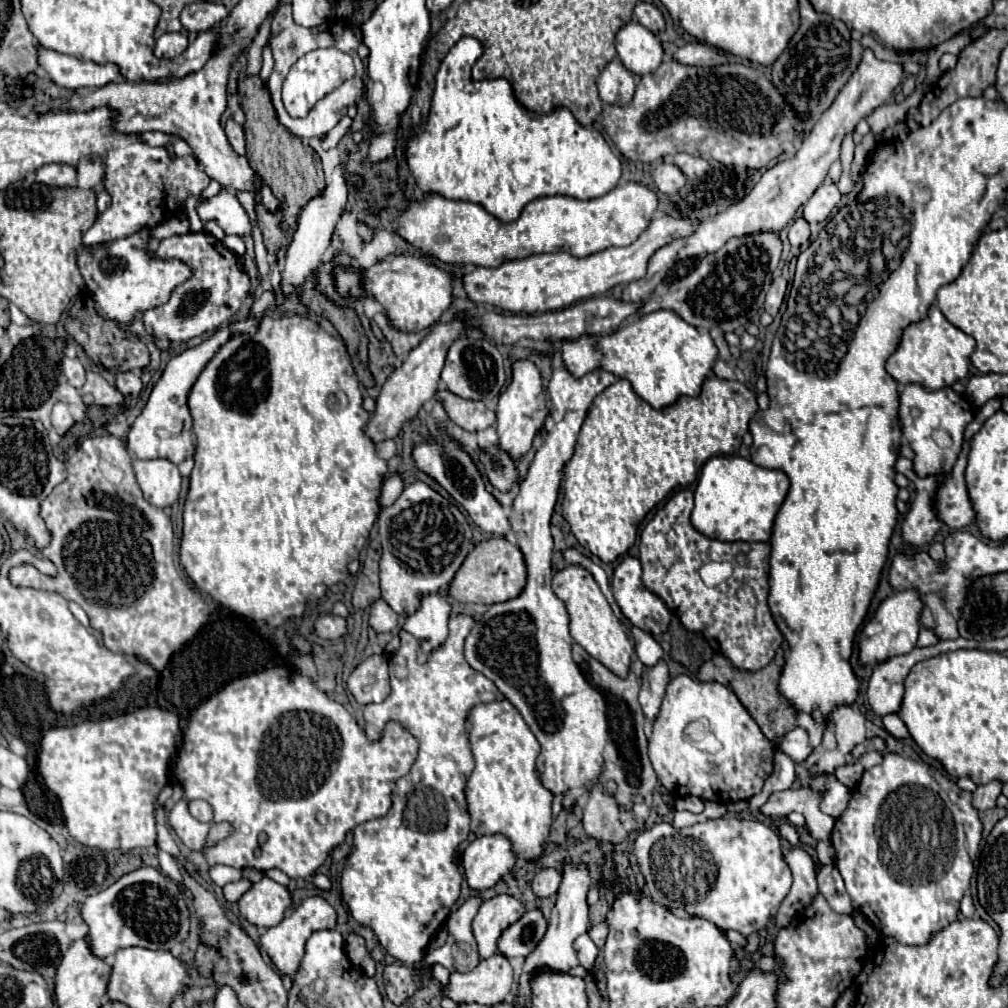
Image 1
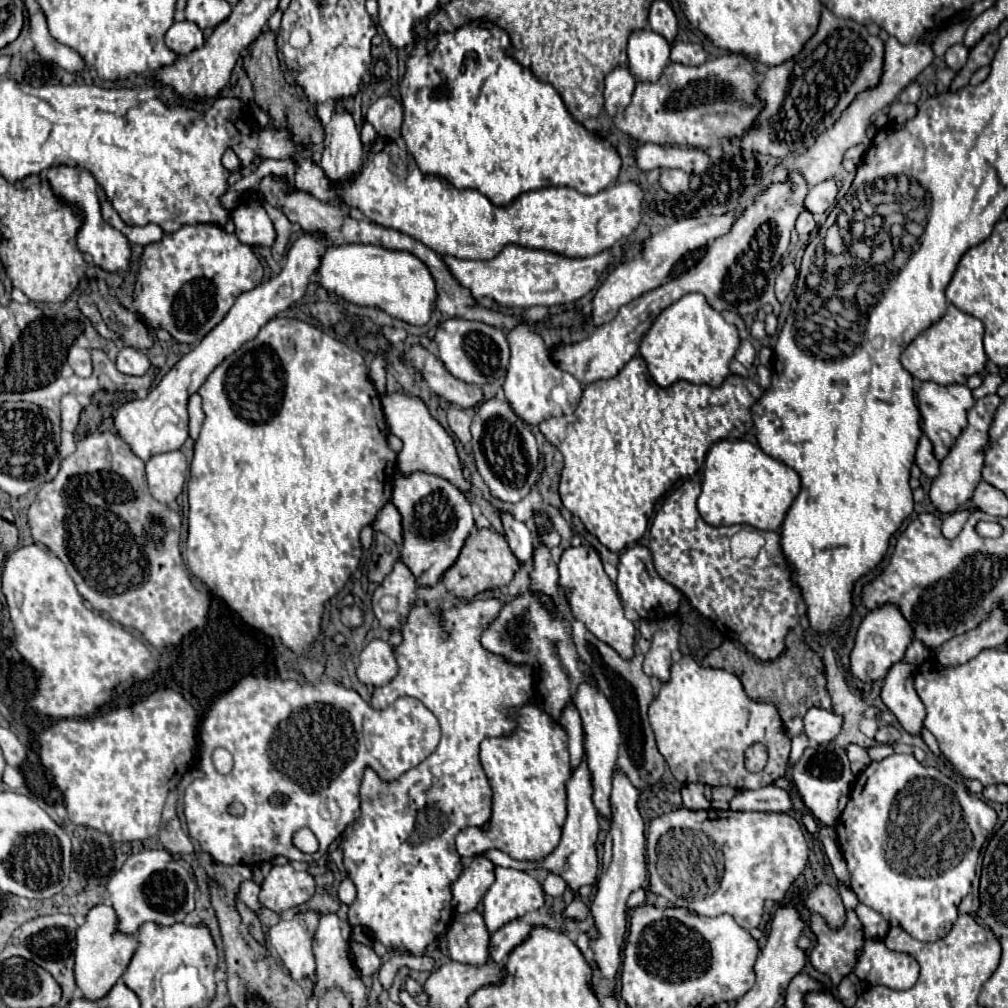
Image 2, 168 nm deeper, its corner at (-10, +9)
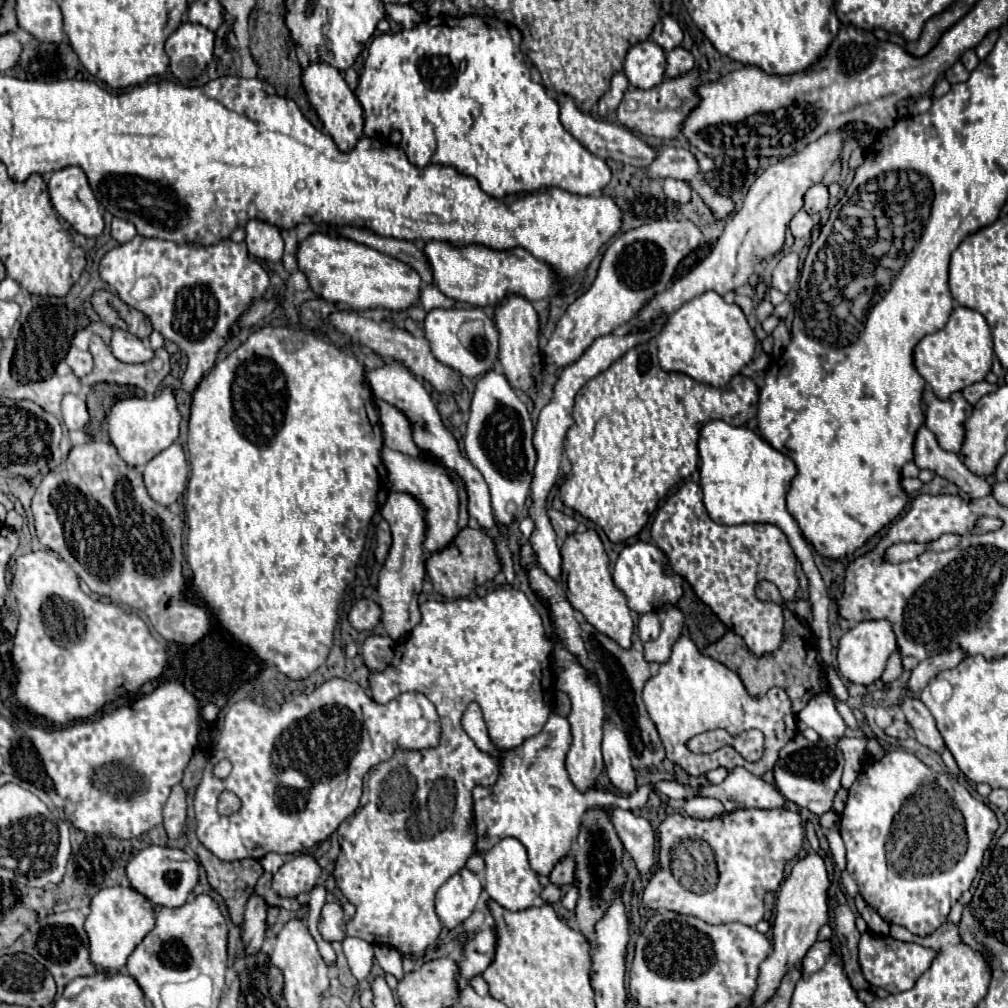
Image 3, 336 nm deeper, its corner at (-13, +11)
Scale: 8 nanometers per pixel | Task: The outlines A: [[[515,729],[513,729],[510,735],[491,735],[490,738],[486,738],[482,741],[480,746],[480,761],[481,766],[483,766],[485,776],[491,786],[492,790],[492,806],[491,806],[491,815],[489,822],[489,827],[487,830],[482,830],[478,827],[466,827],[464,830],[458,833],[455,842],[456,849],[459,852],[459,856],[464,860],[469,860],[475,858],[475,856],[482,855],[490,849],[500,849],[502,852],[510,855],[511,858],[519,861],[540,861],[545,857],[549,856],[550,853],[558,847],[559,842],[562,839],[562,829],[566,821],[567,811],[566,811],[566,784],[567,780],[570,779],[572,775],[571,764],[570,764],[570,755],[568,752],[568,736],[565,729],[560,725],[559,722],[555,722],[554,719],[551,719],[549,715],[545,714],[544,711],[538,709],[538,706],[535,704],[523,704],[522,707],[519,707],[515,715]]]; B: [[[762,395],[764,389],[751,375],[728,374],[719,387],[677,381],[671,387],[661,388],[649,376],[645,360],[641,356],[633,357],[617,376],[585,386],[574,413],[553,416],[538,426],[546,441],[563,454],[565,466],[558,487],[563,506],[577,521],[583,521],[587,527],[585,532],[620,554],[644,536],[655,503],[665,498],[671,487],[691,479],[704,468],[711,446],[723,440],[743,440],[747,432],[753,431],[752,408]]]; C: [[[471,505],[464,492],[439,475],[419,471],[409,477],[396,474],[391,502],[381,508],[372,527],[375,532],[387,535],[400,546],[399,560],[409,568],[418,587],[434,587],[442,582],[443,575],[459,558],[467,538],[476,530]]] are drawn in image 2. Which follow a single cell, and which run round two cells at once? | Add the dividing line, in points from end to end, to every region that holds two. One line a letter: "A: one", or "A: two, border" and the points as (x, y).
A: one
B: one
C: two, border (389, 502), (400, 515), (400, 545)

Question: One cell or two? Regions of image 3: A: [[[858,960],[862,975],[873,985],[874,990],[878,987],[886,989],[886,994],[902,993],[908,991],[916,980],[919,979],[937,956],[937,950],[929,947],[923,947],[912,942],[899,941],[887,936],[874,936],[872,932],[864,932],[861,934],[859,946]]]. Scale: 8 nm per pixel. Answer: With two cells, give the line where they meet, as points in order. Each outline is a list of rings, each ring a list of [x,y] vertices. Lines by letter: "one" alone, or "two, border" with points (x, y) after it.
A: one

